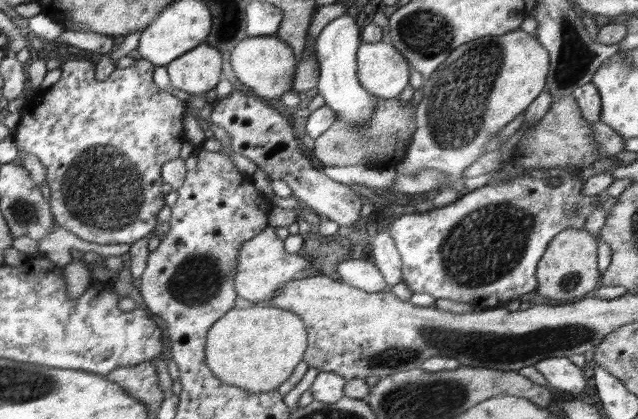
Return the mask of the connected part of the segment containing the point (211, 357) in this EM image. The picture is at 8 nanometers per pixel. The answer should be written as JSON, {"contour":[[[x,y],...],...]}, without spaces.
{"contour":[[[259,302],[250,308],[229,310],[210,327],[206,335],[206,366],[229,385],[253,393],[273,391],[303,361],[308,344],[308,335],[301,317],[292,311]]]}

